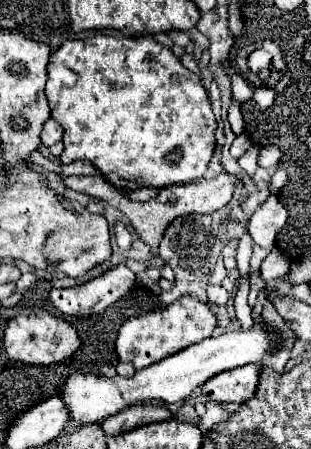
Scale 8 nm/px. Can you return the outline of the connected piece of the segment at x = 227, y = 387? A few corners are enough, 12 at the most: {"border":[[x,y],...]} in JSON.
{"border":[[261,365],[211,377],[203,395],[245,403],[257,393]]}

